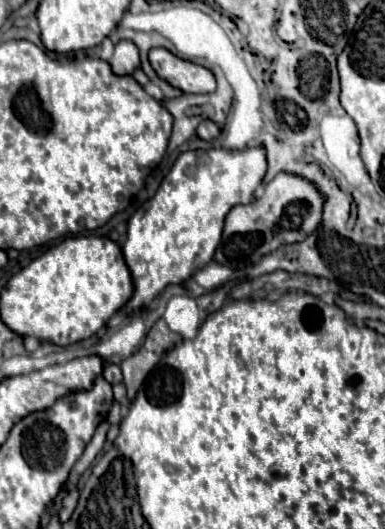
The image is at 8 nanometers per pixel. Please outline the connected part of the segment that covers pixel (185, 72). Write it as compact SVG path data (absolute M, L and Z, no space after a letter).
M164 48L150 50L150 64L162 80L184 94L210 94L216 90L216 78L208 68L186 62Z

